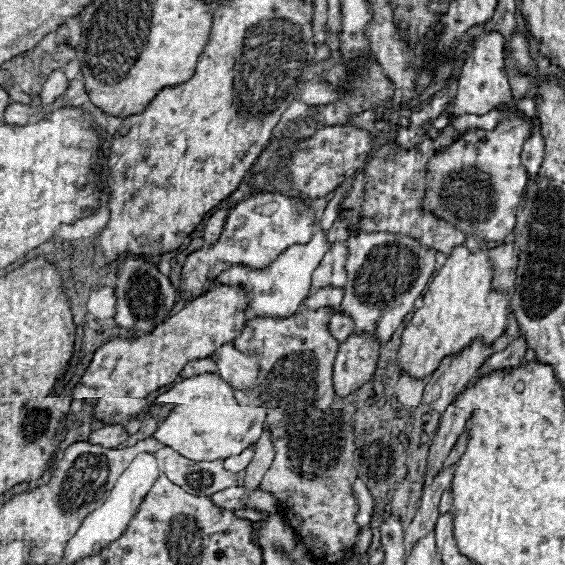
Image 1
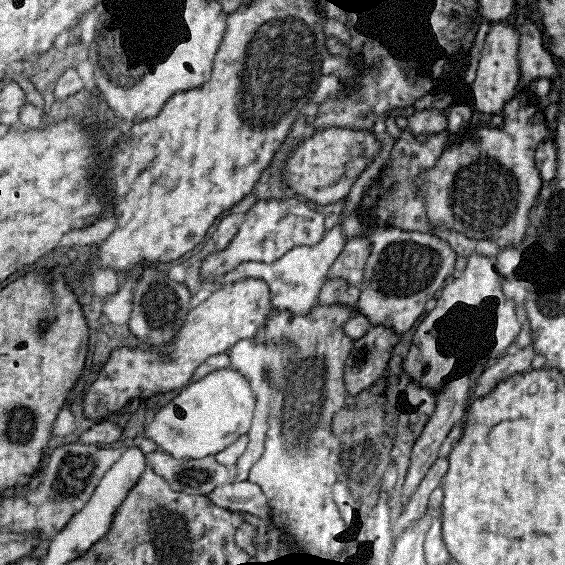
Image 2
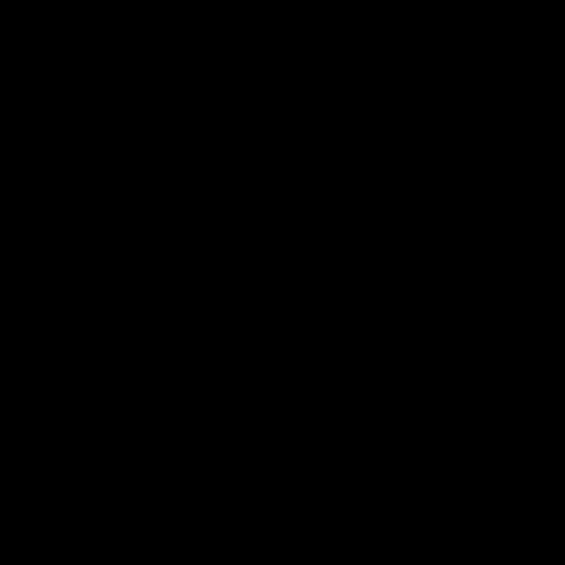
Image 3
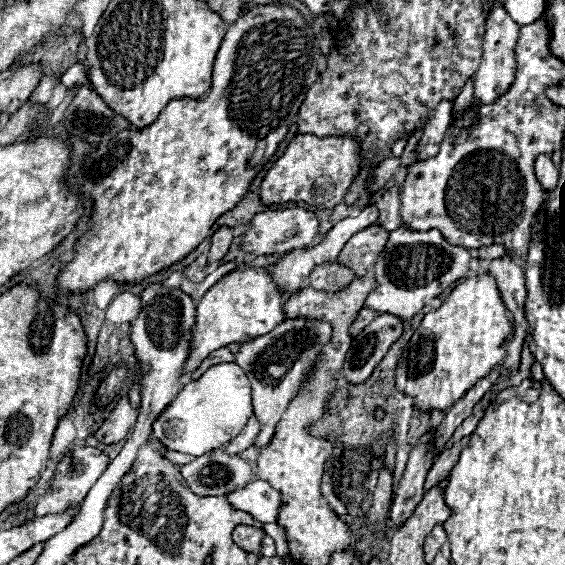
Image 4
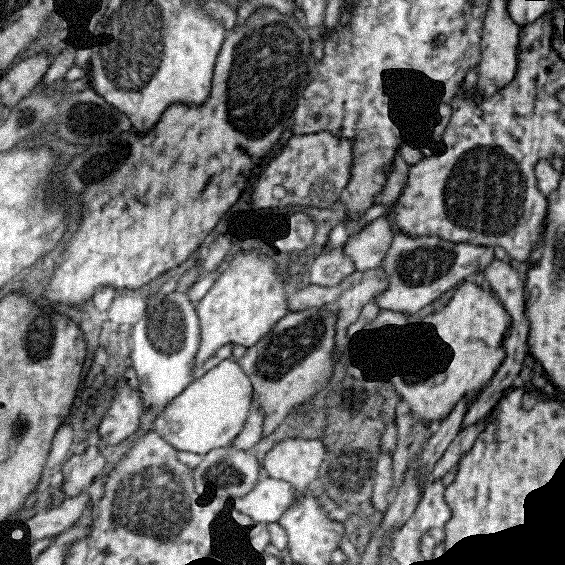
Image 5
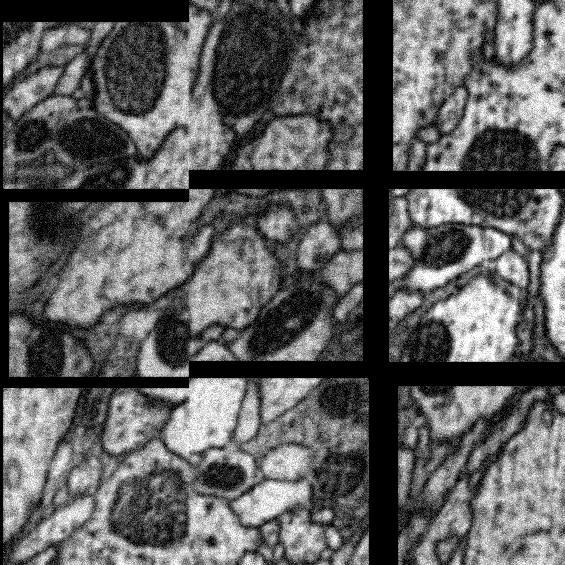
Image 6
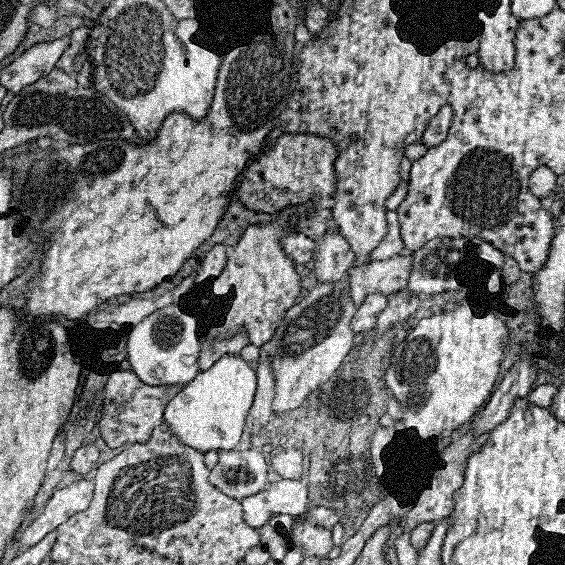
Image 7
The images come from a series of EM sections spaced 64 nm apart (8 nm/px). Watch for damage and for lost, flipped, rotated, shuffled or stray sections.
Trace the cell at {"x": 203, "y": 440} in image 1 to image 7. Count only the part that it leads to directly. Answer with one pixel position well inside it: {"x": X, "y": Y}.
{"x": 208, "y": 416}

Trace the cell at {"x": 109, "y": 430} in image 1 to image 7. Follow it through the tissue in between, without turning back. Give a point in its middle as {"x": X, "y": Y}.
{"x": 131, "y": 410}

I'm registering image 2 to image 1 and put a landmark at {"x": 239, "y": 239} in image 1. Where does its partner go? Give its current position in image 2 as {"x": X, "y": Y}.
{"x": 252, "y": 240}

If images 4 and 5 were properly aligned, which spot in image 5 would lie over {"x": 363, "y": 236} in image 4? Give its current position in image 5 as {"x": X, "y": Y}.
{"x": 363, "y": 236}

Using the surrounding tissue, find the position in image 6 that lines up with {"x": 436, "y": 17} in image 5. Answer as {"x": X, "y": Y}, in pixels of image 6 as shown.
{"x": 452, "y": 0}

